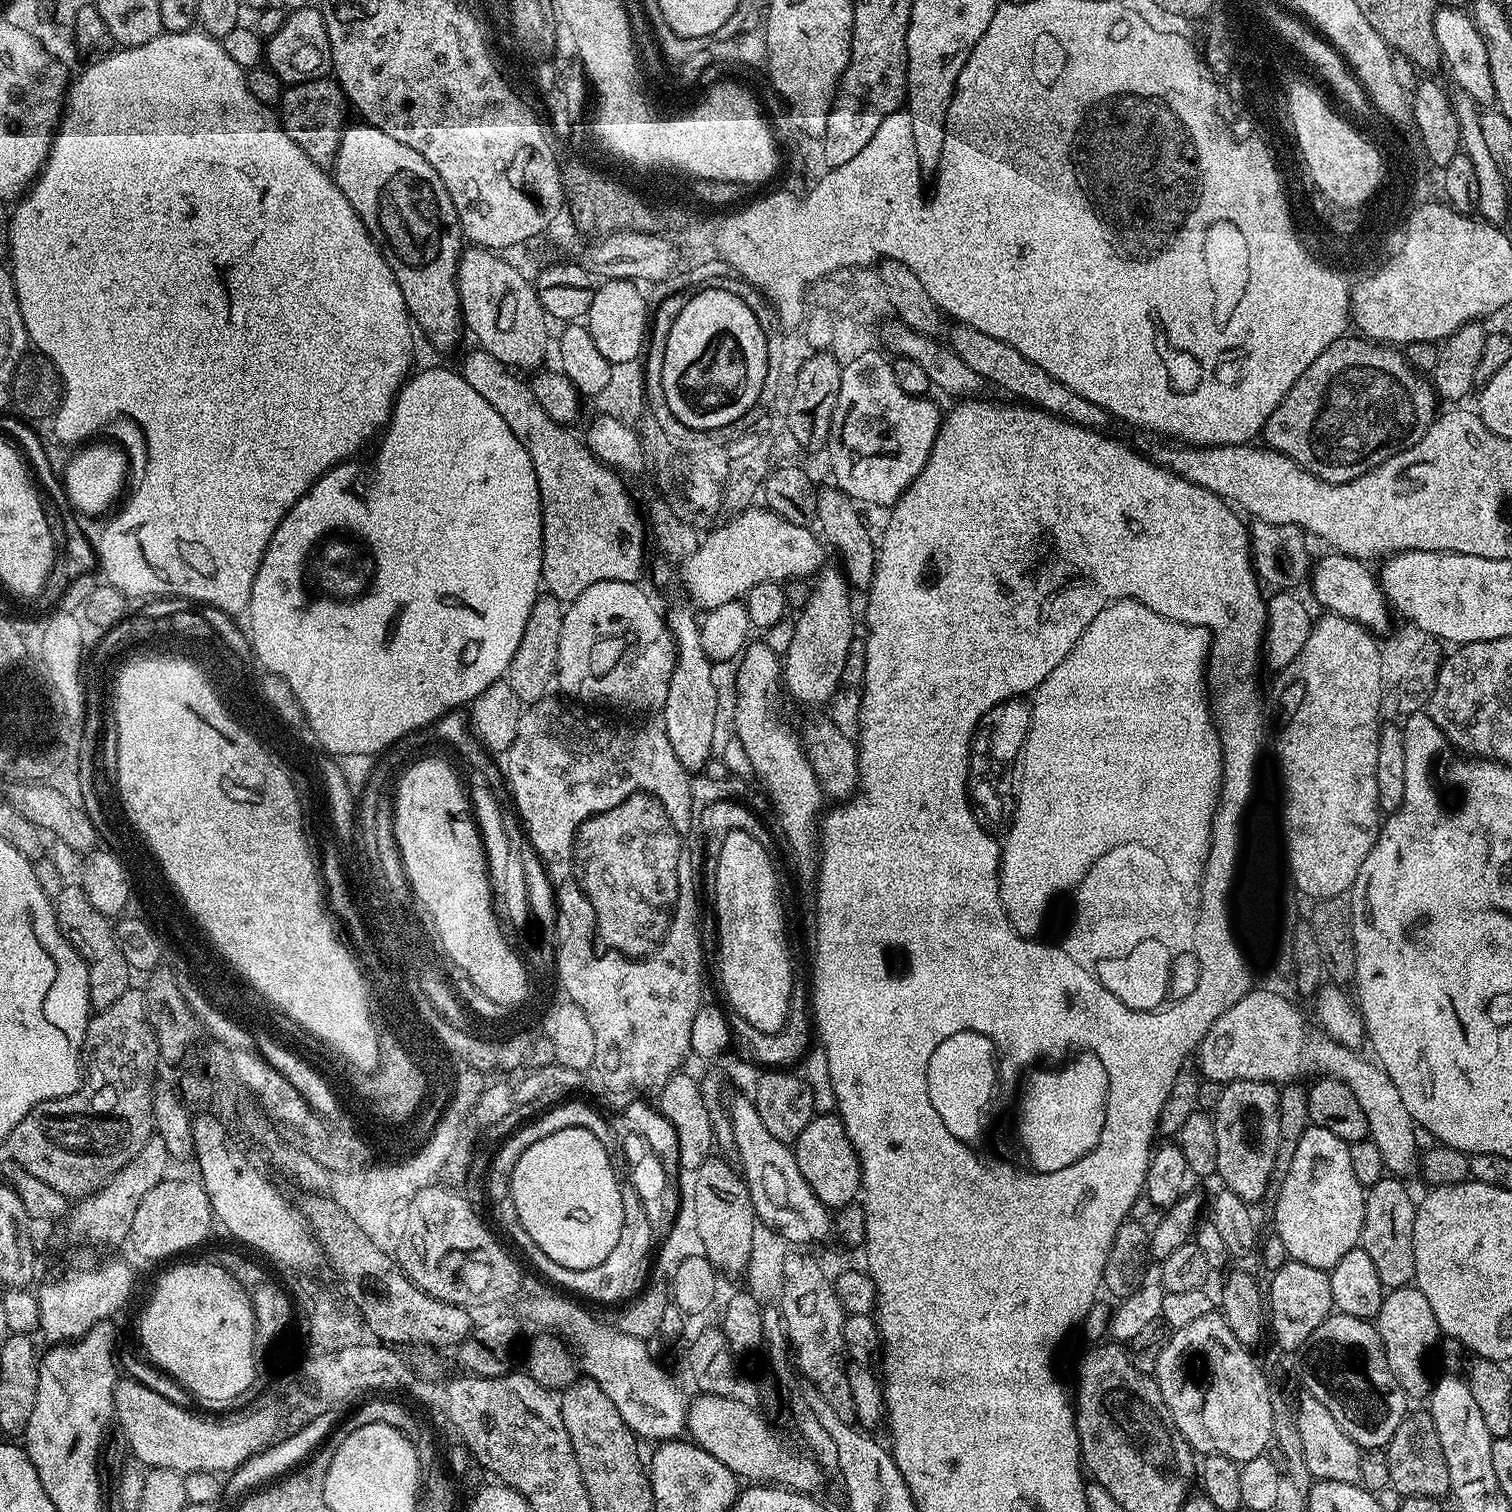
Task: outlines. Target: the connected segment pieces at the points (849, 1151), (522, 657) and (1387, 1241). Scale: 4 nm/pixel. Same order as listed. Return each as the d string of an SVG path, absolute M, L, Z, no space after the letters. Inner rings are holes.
M816 1114L806 1130L798 1134L794 1145L798 1170L802 1172L802 1178L810 1186L810 1190L818 1197L829 1210L837 1210L853 1203L857 1199L860 1190L860 1160L856 1157L856 1151L852 1149L852 1143L848 1141L848 1135L844 1124L836 1114Z
M551 594L537 595L532 604L530 616L526 618L526 626L522 630L522 638L508 659L506 679L510 690L518 694L521 705L536 703L546 694L546 684L552 680L558 658L558 634L562 634L562 617L564 608L562 601Z
M1385 1178L1367 1189L1364 1197L1364 1221L1359 1247L1370 1254L1370 1262L1374 1262L1374 1270L1378 1270L1378 1278L1388 1290L1409 1287L1416 1275L1409 1237L1405 1229L1404 1232L1400 1229L1400 1223L1409 1219L1414 1208L1414 1200L1408 1197L1404 1184L1405 1181L1400 1178Z

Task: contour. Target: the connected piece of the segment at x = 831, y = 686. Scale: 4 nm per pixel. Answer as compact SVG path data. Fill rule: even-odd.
M825 567L815 577L816 585L800 612L800 617L793 623L793 637L787 652L782 656L782 684L788 687L788 692L800 704L827 705L832 697L837 695L838 685L841 683L843 664L846 662L847 650L854 637L852 631L852 600L848 597L850 585L845 579L843 571Z

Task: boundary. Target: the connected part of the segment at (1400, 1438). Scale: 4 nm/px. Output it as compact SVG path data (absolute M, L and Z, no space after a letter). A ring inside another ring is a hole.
M1427 1410L1409 1411L1404 1420L1394 1430L1394 1438L1386 1446L1390 1466L1390 1487L1405 1496L1435 1496L1444 1498L1449 1495L1450 1475L1442 1450L1439 1446L1438 1432L1434 1419Z

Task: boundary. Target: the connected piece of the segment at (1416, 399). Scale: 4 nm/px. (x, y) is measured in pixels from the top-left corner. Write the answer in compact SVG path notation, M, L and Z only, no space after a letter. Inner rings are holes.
M1360 341L1338 343L1302 377L1299 383L1294 382L1284 401L1264 423L1262 440L1273 452L1289 456L1298 466L1331 484L1358 478L1394 453L1414 446L1438 416L1438 393L1431 379L1415 370L1407 357L1392 346L1376 349Z

